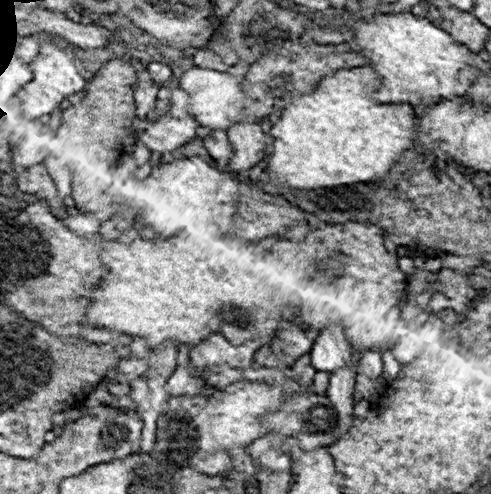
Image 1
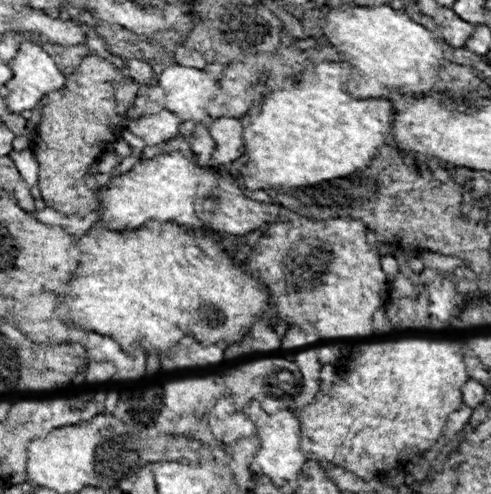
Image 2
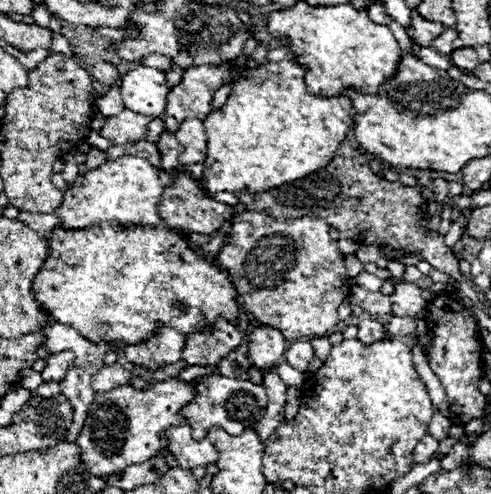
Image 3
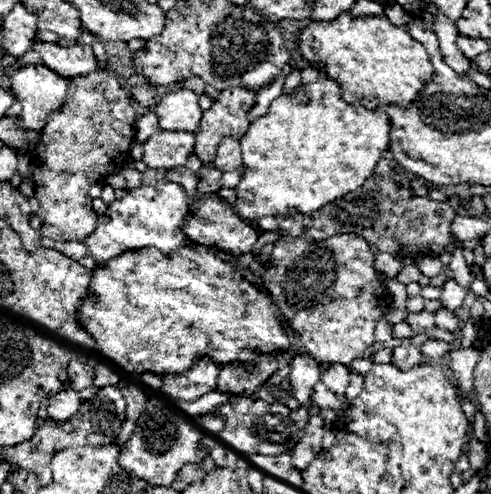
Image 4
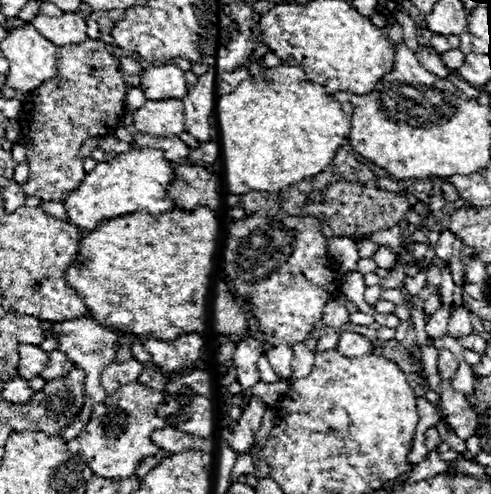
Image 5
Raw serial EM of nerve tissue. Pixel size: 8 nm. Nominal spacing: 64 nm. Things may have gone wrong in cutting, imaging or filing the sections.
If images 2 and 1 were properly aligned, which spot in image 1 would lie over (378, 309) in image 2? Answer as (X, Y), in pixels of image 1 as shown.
(393, 308)

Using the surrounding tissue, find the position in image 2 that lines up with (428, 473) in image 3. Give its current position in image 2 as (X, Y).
(462, 441)

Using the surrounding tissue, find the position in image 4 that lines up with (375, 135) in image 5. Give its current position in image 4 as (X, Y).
(411, 144)

